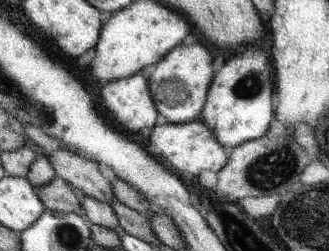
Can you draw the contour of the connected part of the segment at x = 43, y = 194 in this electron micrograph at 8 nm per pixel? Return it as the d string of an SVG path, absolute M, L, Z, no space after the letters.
M62 178L41 184L35 191L46 209L82 214L79 192Z

